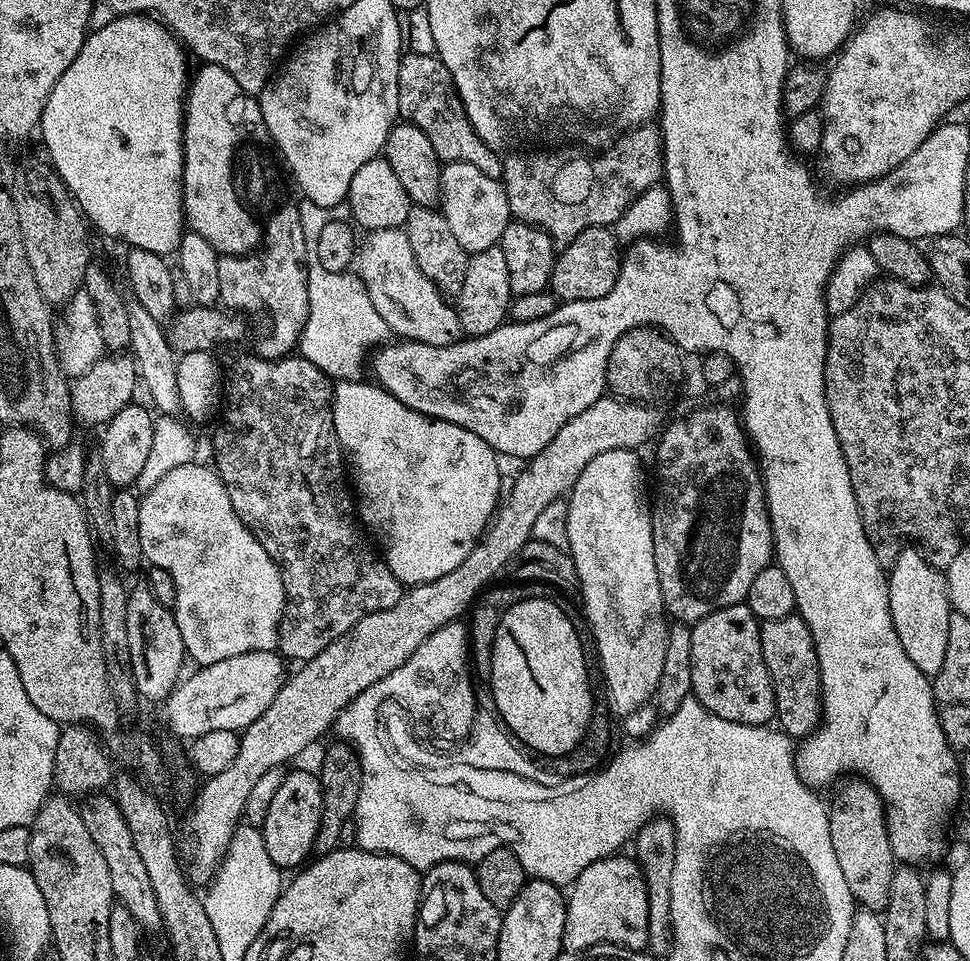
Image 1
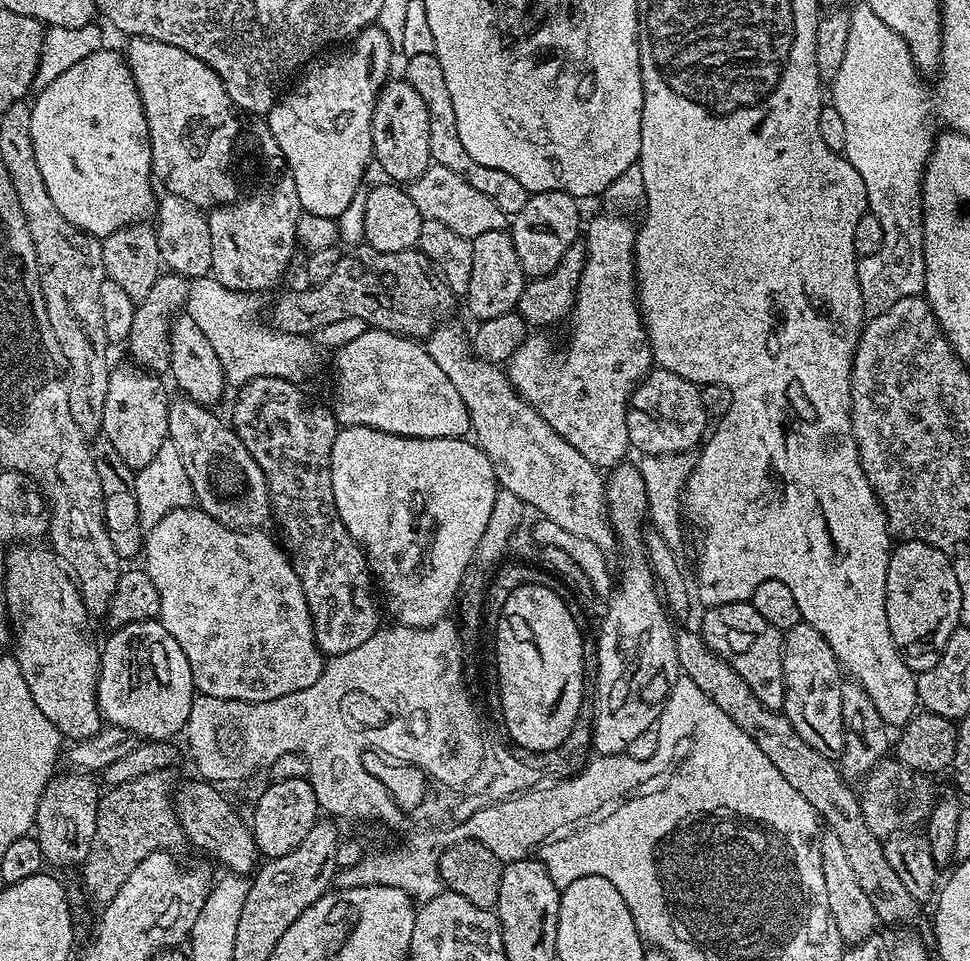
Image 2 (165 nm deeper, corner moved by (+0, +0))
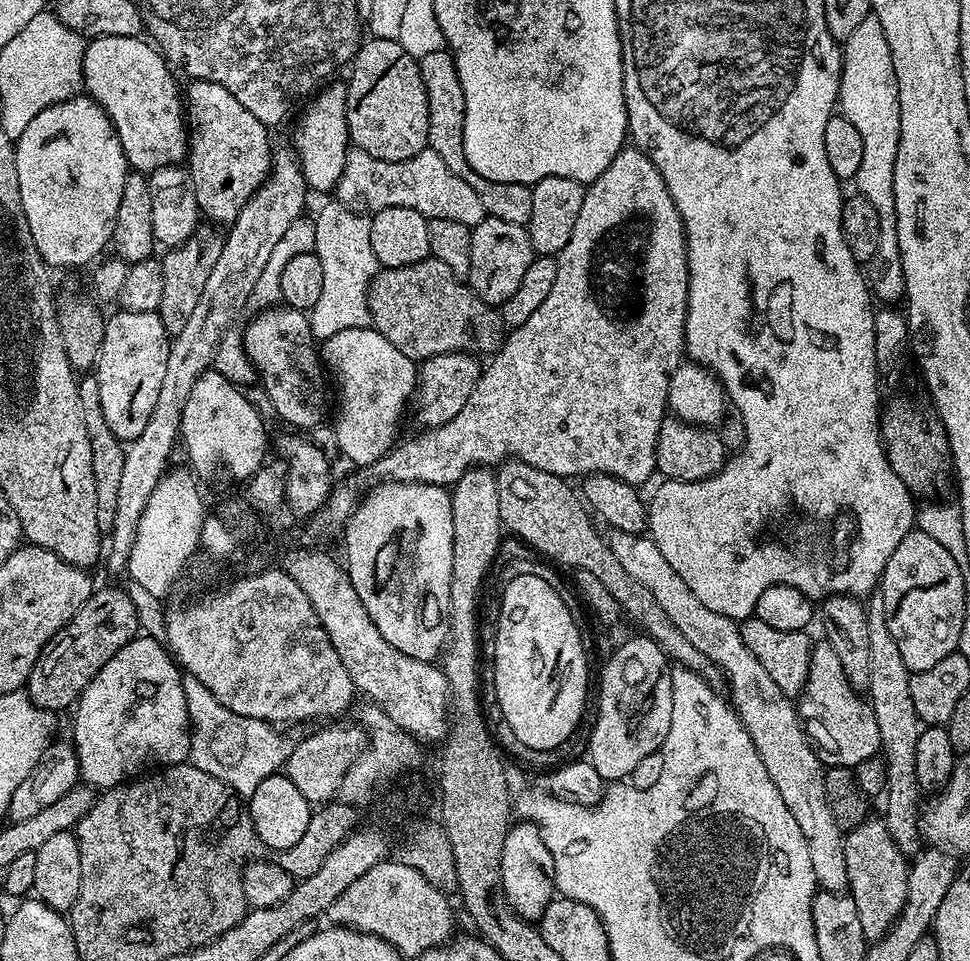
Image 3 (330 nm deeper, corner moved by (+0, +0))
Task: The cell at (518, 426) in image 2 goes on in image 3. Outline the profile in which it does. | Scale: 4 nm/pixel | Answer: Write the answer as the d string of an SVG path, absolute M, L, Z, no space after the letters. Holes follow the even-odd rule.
M613 531L611 535L607 537L607 542L610 550L614 550L614 558L622 562L622 570L626 570L634 582L642 582L642 586L654 594L658 606L666 610L666 618L670 618L670 622L682 630L683 637L695 649L717 665L726 686L728 682L728 688L732 691L730 703L736 716L750 734L762 758L762 766L766 766L766 774L770 774L770 782L778 786L778 794L782 794L786 810L794 814L794 822L798 822L802 838L806 838L806 850L810 850L810 866L814 869L817 885L826 892L844 892L848 886L844 849L846 834L838 822L834 822L834 814L830 814L830 802L826 802L824 785L826 766L816 756L816 750L800 724L800 714L793 697L782 694L774 678L766 674L766 666L762 666L762 662L758 662L750 650L746 650L740 624L709 610L696 597L694 590L682 582L682 574L676 573L674 566L666 562L662 550L658 550L654 541L647 535L634 532Z

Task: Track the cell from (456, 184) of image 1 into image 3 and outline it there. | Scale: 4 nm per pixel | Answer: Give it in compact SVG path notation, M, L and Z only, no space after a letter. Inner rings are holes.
M349 147L346 166L342 170L342 178L334 189L339 203L356 212L371 214L378 210L386 210L390 206L406 206L410 210L418 210L418 214L427 216L429 220L449 220L462 222L467 228L475 228L486 215L482 206L482 198L432 148L424 148L414 158L406 158L402 162L386 162L366 154L366 150Z

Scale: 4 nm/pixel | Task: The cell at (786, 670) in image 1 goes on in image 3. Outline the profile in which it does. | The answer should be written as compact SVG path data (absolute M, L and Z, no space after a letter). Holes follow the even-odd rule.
M826 642L813 643L812 651L808 654L808 673L804 689L801 690L798 697L798 711L800 724L804 727L808 739L811 740L816 756L828 768L855 770L859 764L873 759L881 751L878 718L874 718L871 703L857 689L850 686L846 674L842 671L842 662L838 659L834 646Z

